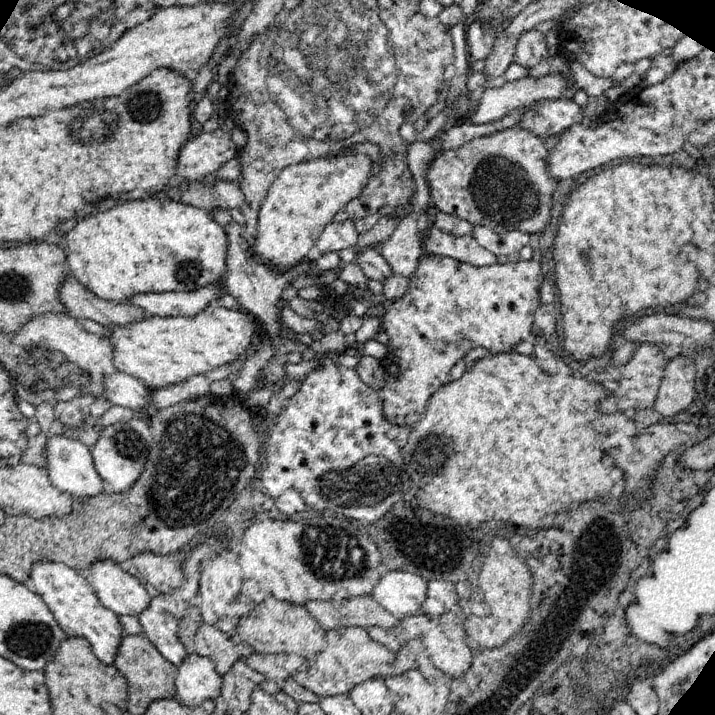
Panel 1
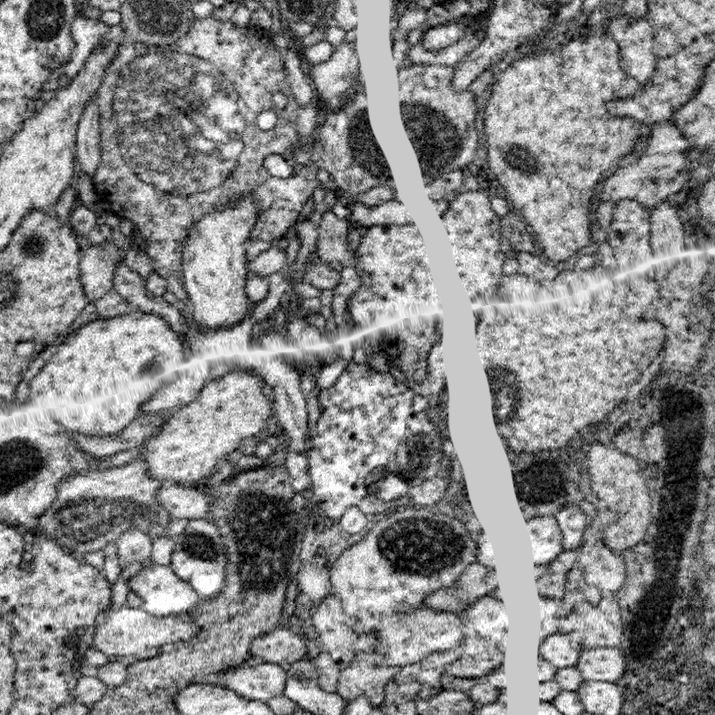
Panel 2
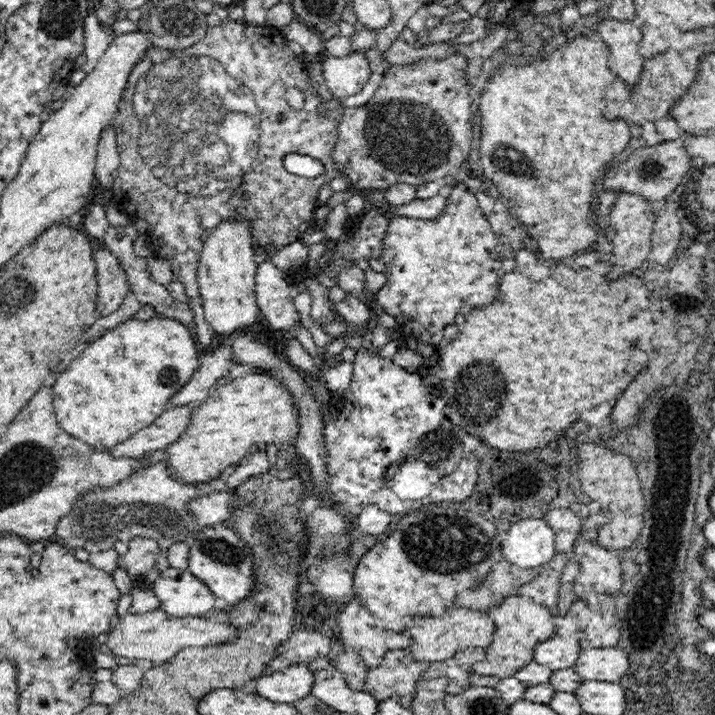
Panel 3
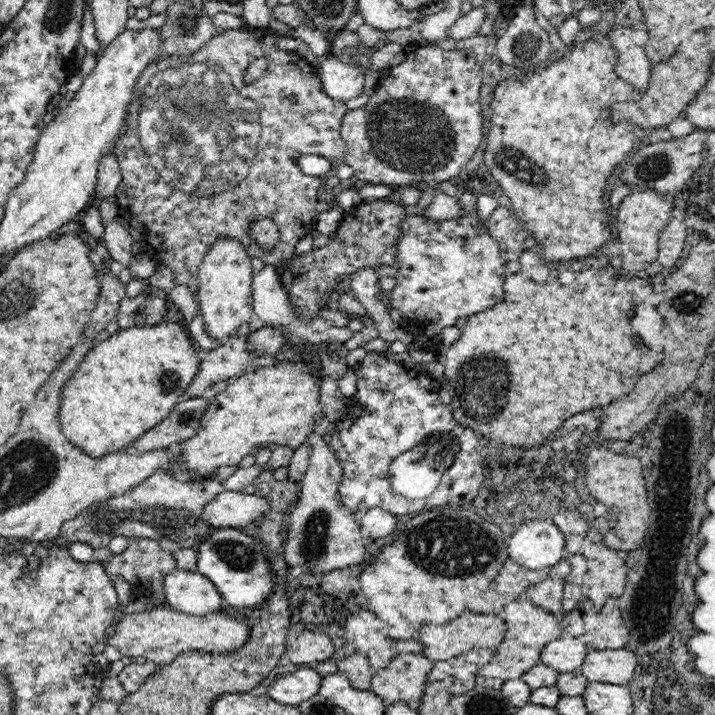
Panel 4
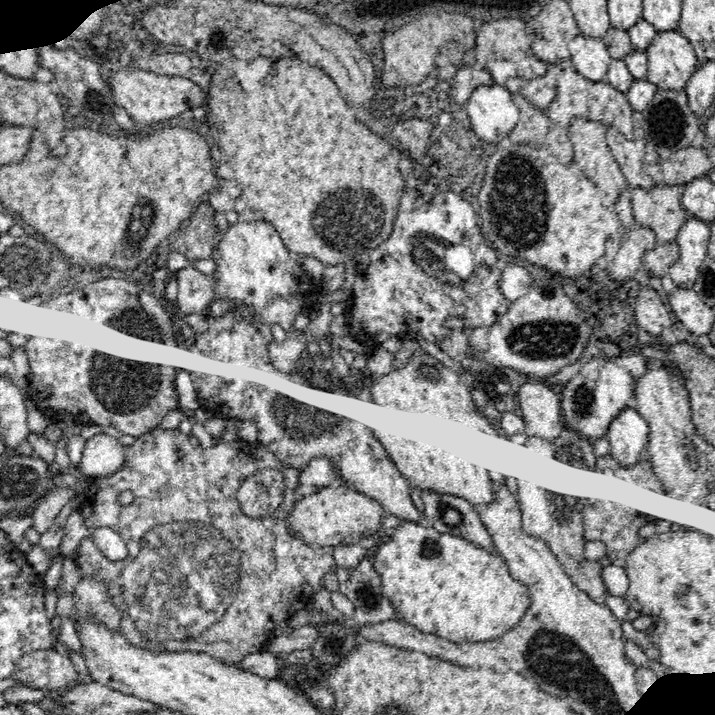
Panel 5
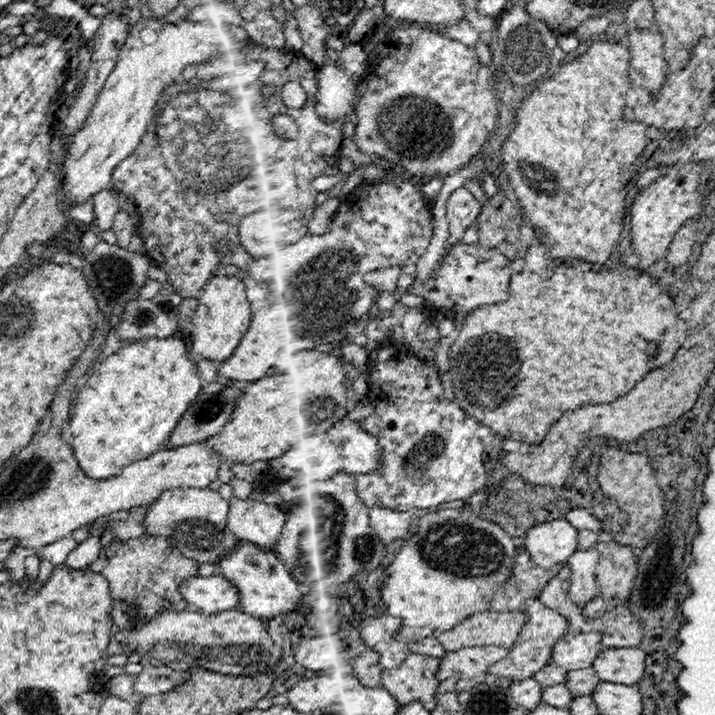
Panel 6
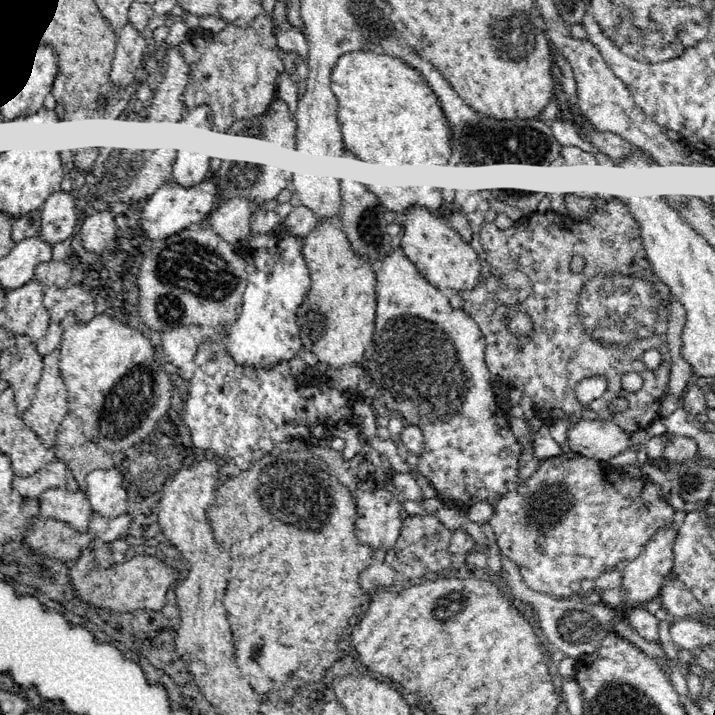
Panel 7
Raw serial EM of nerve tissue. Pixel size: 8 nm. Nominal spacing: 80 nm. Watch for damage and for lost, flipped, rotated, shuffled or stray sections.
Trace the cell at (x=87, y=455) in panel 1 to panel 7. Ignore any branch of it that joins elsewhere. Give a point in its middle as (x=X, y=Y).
(x=190, y=166)

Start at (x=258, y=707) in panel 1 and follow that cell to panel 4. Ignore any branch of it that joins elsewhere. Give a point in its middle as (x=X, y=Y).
(x=482, y=713)

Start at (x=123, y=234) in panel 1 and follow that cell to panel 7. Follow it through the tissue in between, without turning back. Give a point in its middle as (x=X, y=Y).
(x=391, y=121)

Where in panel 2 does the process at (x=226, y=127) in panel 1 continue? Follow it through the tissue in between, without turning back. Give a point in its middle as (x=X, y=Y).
(x=99, y=265)

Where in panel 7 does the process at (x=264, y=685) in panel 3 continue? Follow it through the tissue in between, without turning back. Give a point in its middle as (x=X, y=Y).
(x=58, y=215)

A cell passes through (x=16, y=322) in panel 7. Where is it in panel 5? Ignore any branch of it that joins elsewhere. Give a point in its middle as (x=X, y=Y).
(x=660, y=207)

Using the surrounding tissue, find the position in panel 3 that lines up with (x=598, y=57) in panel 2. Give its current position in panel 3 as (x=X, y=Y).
(x=579, y=54)

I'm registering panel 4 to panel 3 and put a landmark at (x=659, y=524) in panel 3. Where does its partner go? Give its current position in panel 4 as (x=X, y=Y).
(x=659, y=524)

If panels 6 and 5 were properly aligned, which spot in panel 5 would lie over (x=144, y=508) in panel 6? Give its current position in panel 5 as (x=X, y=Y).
(x=552, y=537)

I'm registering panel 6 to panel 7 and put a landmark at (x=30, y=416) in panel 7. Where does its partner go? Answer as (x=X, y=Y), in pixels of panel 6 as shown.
(x=514, y=643)

